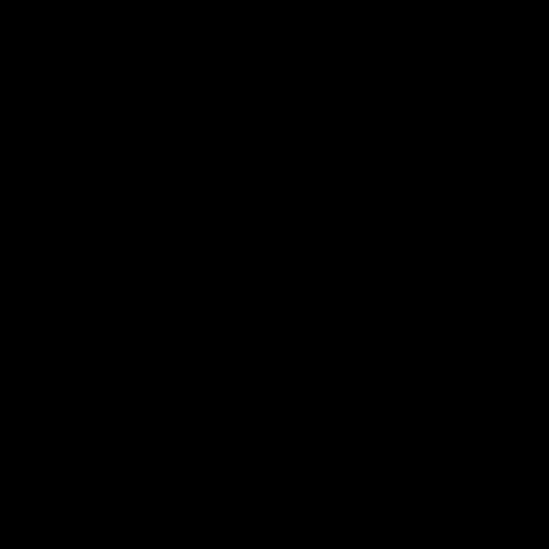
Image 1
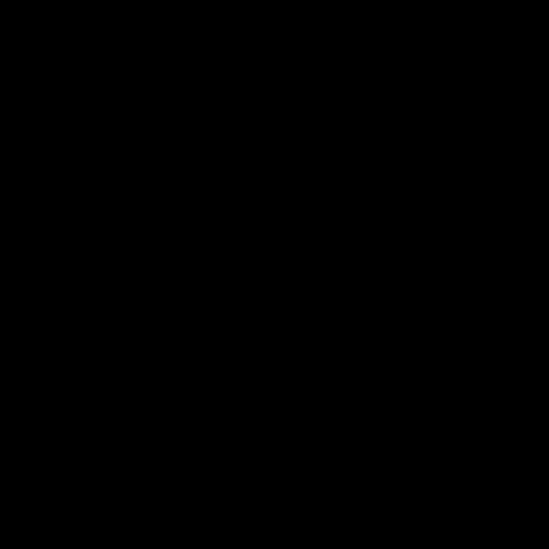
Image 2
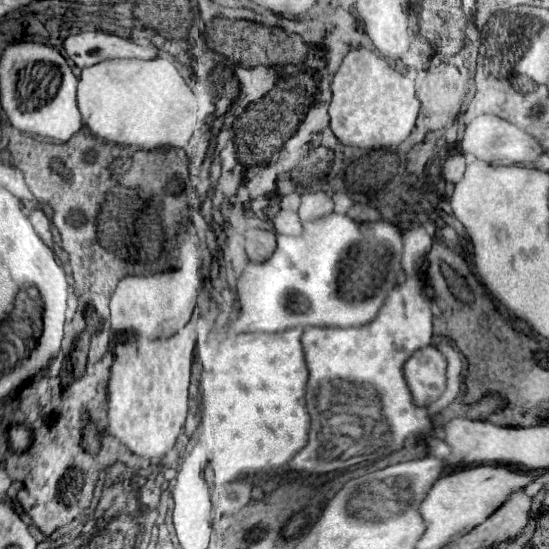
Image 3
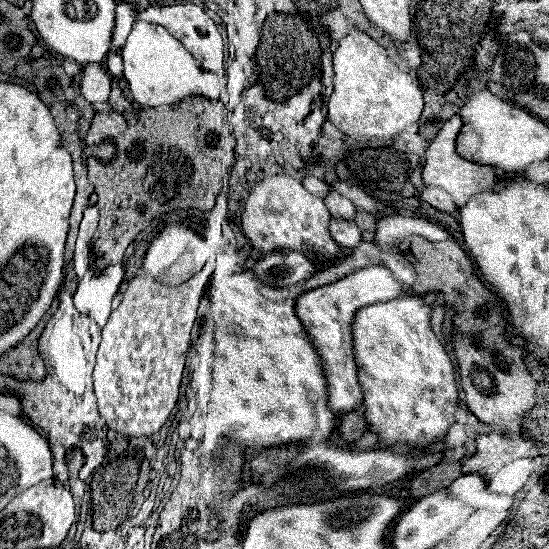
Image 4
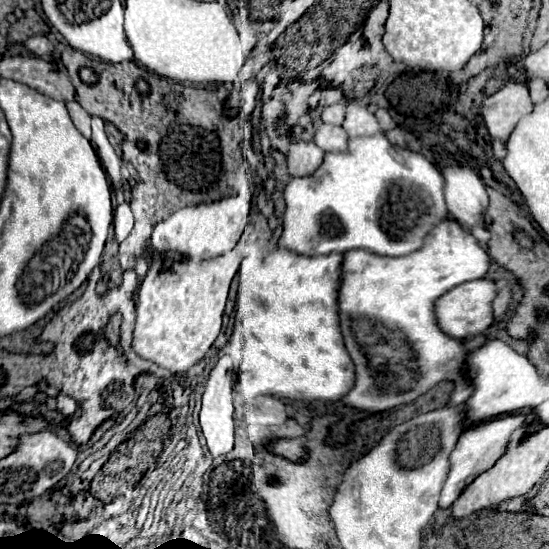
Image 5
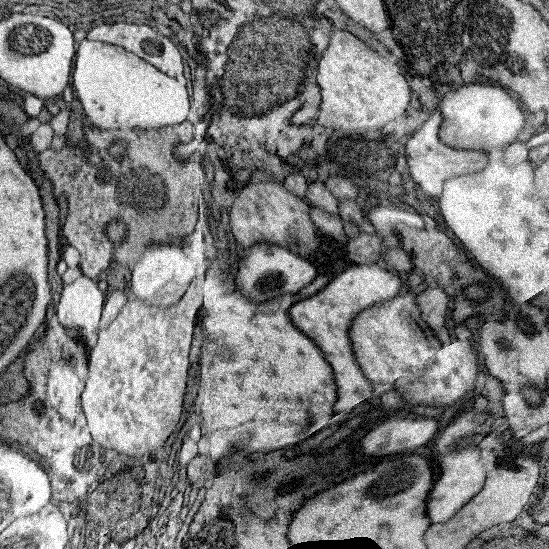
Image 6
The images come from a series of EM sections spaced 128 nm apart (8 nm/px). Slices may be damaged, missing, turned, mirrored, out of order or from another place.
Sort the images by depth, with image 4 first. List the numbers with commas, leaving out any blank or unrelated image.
4, 6, 5, 3

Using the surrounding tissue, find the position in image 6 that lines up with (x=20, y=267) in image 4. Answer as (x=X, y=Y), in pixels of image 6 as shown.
(x=0, y=294)

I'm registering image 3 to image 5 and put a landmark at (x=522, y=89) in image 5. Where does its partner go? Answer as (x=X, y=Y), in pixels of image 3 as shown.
(x=462, y=148)

